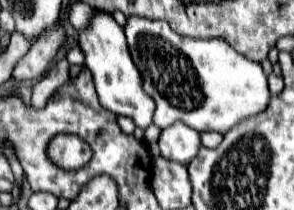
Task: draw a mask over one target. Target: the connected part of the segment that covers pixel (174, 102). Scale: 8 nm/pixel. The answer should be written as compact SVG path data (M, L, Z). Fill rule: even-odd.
M138 16L128 18L126 40L128 40L132 60L142 74L142 88L156 104L154 124L160 128L168 128L170 124L180 120L196 128L198 132L214 130L214 132L226 134L232 126L240 124L242 120L254 118L256 114L262 114L268 106L270 92L268 92L268 82L262 66L238 54L224 40L216 40L216 38L196 40L188 36L182 38L168 26L166 20L150 20L150 18L138 18Z

